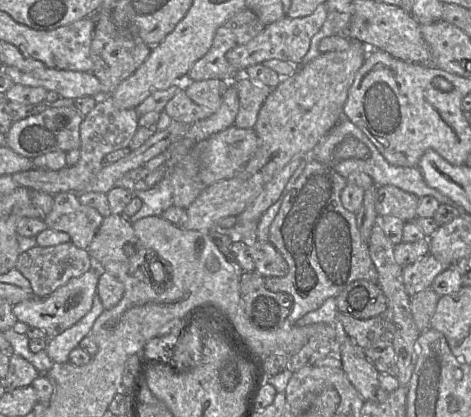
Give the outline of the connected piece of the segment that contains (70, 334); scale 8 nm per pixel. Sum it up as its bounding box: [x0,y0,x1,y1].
[46,292,104,364]

